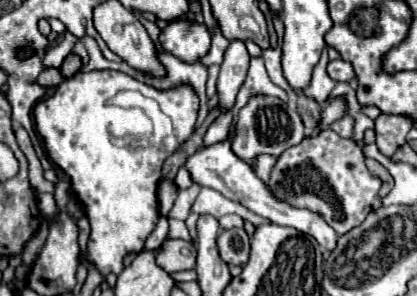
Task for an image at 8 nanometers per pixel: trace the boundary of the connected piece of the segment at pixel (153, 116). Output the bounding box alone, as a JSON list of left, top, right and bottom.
[36,71,200,277]

